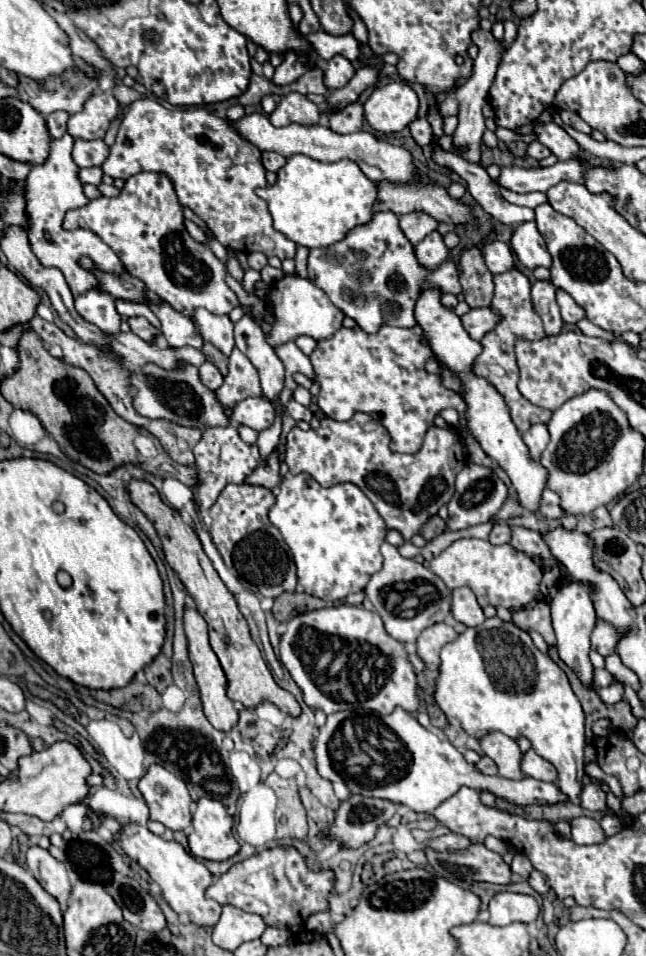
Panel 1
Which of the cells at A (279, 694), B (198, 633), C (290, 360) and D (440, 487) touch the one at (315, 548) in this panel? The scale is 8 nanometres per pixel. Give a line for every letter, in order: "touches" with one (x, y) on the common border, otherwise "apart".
A: apart
B: apart
C: apart
D: touches (342, 482)

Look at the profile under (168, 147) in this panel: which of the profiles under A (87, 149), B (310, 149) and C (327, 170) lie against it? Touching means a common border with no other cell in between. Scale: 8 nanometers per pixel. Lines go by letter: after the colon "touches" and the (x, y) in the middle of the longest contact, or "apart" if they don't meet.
A: touches (107, 157)
B: touches (245, 137)
C: touches (271, 216)

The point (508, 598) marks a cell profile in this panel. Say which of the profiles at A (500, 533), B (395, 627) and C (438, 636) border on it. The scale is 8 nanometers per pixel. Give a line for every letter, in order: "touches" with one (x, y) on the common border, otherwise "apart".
A: touches (497, 544)
B: touches (439, 577)
C: apart

